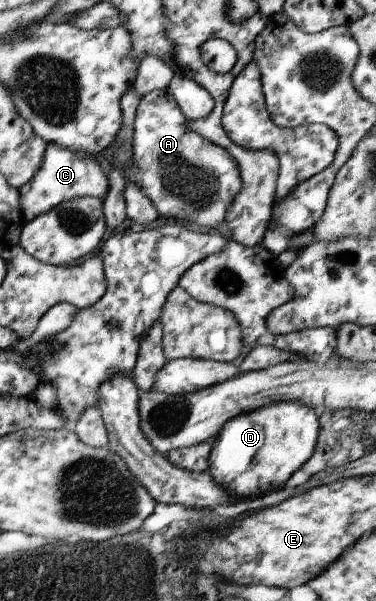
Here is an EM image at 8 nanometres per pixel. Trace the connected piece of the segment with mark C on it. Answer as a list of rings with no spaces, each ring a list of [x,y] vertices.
[[[47,144],[46,155],[39,171],[35,173],[32,180],[19,189],[19,204],[26,221],[29,222],[66,200],[84,196],[103,199],[108,186],[109,179],[105,177],[94,157],[61,148],[56,144]]]

